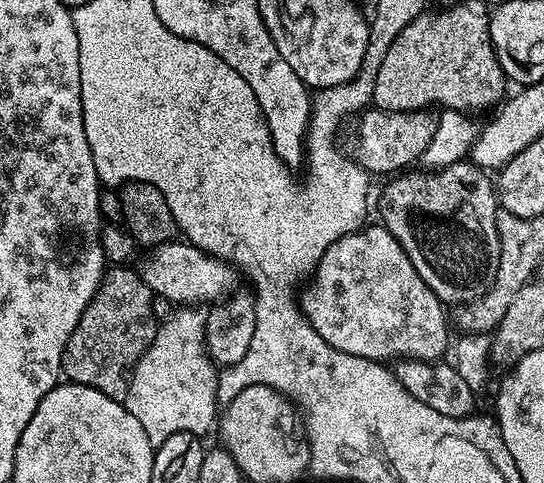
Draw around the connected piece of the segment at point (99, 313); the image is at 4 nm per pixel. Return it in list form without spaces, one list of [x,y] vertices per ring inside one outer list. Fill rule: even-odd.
[[[113,265],[111,269],[105,273],[104,279],[100,281],[100,287],[97,288],[95,296],[92,297],[92,303],[82,312],[82,316],[78,320],[78,324],[74,328],[74,332],[68,341],[68,347],[64,349],[64,364],[62,367],[63,377],[67,379],[68,382],[77,382],[79,386],[89,386],[117,400],[122,400],[128,395],[128,380],[132,376],[132,369],[136,367],[137,360],[143,356],[148,345],[152,343],[152,338],[156,335],[156,327],[158,325],[157,317],[152,314],[152,300],[154,295],[151,288],[140,279],[140,275],[135,269],[128,269],[132,268],[129,268],[127,265]]]

